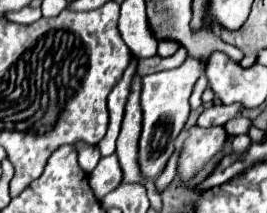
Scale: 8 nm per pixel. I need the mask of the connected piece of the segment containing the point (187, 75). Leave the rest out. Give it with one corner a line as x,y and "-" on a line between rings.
186,57
186,61
170,71
160,71
142,77
142,111
144,111
144,125
140,137
140,169
144,177
154,179
174,153
174,141
182,131
188,113
190,113
190,95
198,81
198,77
206,69
206,59

